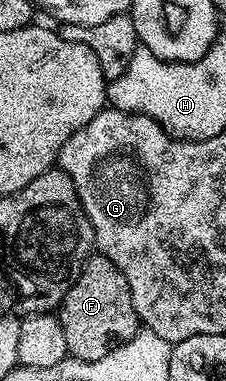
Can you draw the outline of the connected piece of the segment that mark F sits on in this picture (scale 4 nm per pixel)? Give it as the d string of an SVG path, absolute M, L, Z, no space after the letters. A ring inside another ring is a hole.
M102 254L88 256L78 278L71 283L59 305L57 317L64 330L67 351L76 360L105 358L105 354L117 347L116 342L132 340L141 328L125 274L121 274L121 270L117 270L117 266Z

